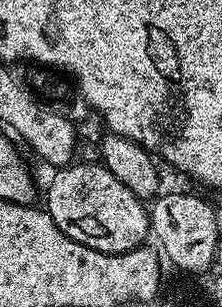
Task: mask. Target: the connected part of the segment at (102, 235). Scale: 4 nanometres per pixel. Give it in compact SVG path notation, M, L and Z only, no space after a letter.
M71 163L69 165L61 166L55 173L58 174L51 179L50 186L48 186L47 189L44 189L44 197L46 193L44 208L46 212L49 213L50 218L56 223L56 227L60 227L60 231L64 231L64 235L68 235L76 243L84 243L84 247L92 247L101 253L127 253L128 251L139 248L139 246L145 242L142 240L144 240L145 237L148 237L148 234L150 233L150 215L147 206L144 204L144 201L134 195L124 183L120 183L120 180L116 179L116 176L112 175L111 171L106 169L103 164Z

